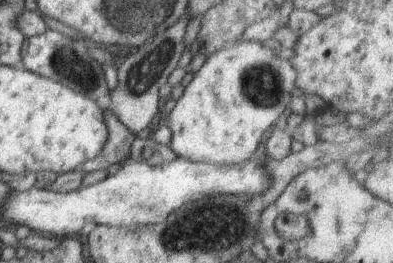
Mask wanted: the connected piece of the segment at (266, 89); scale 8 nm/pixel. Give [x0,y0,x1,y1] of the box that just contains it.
[164,39,298,163]

